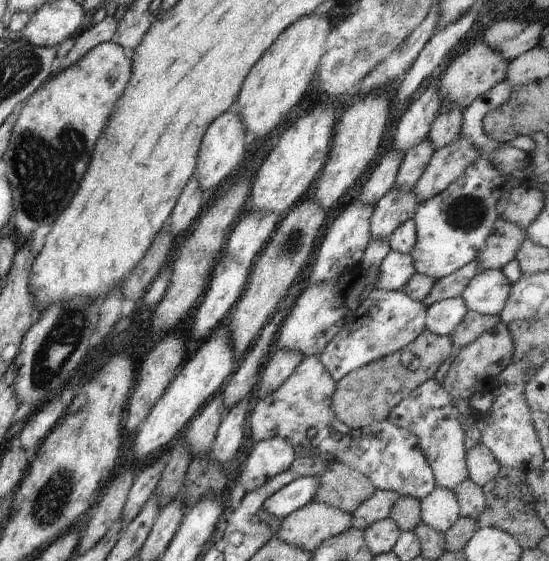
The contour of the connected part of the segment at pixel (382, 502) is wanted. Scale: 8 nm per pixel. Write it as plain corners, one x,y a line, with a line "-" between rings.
380,490
372,493
372,497
364,503
360,503
352,513
352,525
359,530
368,529
369,525
389,517
392,505
403,495
398,495
395,491

